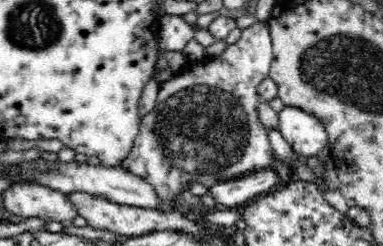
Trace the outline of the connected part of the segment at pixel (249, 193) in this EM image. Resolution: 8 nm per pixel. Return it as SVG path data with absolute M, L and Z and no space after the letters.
M263 168L225 183L211 185L205 194L213 198L219 209L230 209L273 189L279 176L271 168Z

